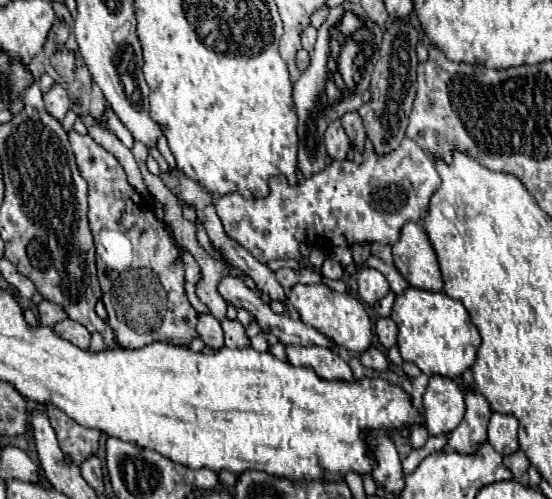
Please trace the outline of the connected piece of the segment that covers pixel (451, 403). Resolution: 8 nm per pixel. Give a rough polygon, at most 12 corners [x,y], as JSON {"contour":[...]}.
{"contour":[[430,377],[424,393],[428,435],[454,431],[464,391],[448,377]]}

